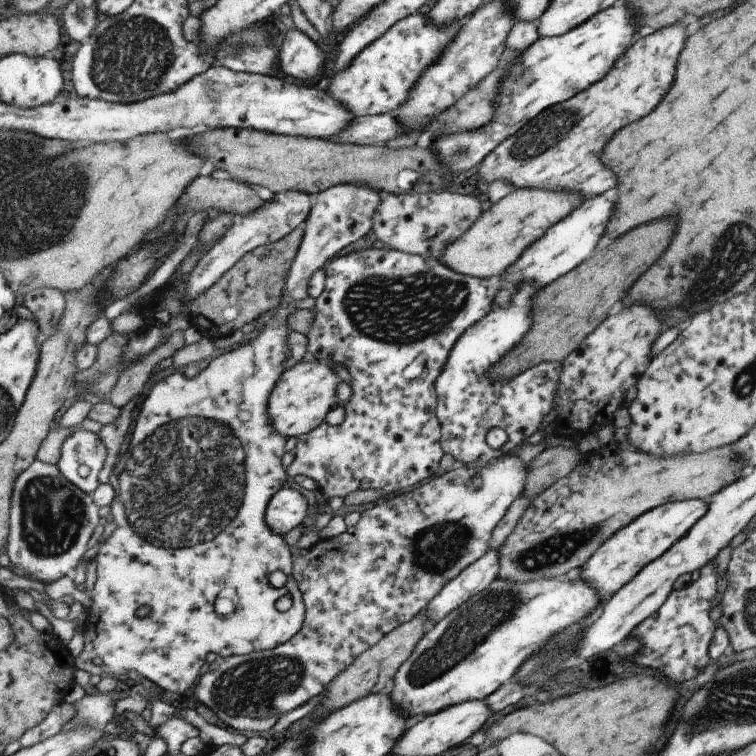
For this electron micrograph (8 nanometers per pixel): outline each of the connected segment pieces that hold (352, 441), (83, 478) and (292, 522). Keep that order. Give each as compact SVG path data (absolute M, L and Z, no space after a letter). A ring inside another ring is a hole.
M607 196L585 200L573 214L555 224L541 240L537 240L535 246L531 244L531 248L527 248L527 252L523 252L523 256L497 278L465 276L439 259L423 258L393 248L367 248L335 258L324 270L326 287L313 308L315 324L306 336L307 353L312 358L333 360L348 371L352 380L353 400L344 405L346 415L341 424L332 426L323 422L309 435L298 438L294 459L287 467L289 475L293 478L309 476L317 482L320 492L325 492L330 498L344 499L359 489L381 490L383 494L398 493L442 473L441 458L445 453L435 382L442 376L451 350L483 316L491 313L495 307L495 296L501 290L512 291L521 282L529 282L542 291L570 274L579 264L586 263L595 254L595 246L603 238L613 210L615 202ZM413 364L423 366L423 370L417 378L409 379L405 376L405 370Z
M76 431L65 440L60 462L61 473L87 494L99 488L99 472L105 468L107 448L98 432Z
M283 488L271 500L267 510L267 524L275 534L285 537L291 530L309 519L311 508L313 507L309 505L301 492Z

